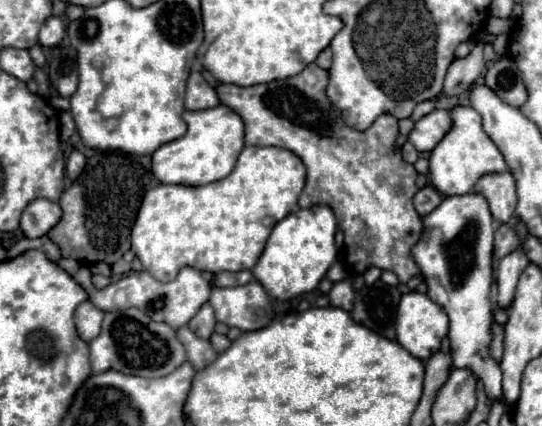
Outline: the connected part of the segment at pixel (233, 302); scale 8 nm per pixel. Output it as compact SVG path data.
M258 281L232 289L214 287L208 299L216 313L216 321L238 327L240 331L256 331L270 323L270 317L264 317L268 301L270 297Z

